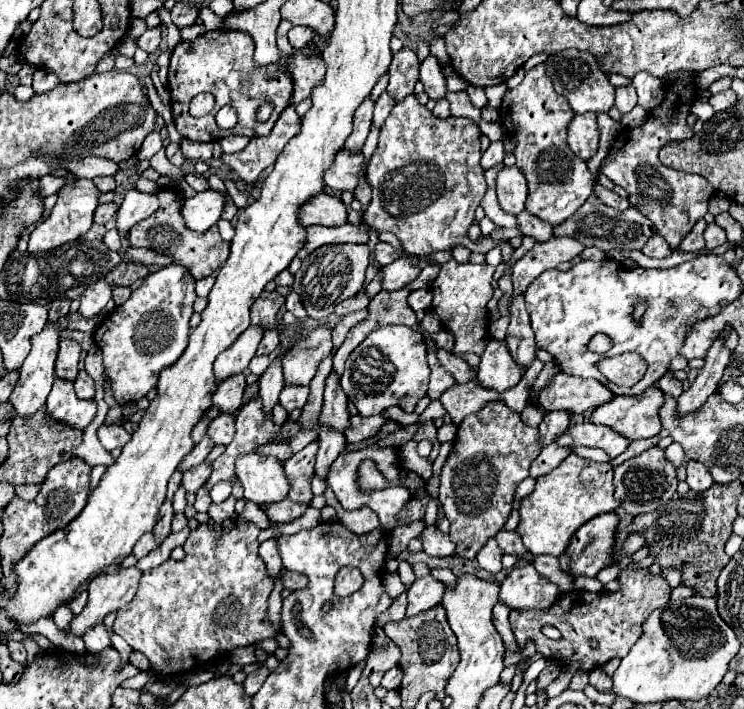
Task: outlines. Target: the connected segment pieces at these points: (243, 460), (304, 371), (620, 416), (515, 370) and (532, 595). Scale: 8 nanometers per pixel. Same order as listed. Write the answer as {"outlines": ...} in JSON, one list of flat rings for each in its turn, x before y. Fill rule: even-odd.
{"outlines":[[[250,452,238,456,236,476,242,480,244,498,262,504,274,504,288,498,290,482,284,474,284,466,274,456]],[[328,324,316,326,308,332,290,352,284,354,284,382,286,384,310,384,314,372,332,350,332,328]],[[656,386,646,388,640,396,614,396,608,404,598,406,588,420,608,426,628,440,652,438,662,428,658,418,662,398,664,392]],[[490,338,478,366,478,380,484,388,504,392,514,388,524,374,524,368,514,362,504,340]],[[532,564,516,566,500,586,500,600,512,610,550,608,558,598,558,586,540,576]]]}

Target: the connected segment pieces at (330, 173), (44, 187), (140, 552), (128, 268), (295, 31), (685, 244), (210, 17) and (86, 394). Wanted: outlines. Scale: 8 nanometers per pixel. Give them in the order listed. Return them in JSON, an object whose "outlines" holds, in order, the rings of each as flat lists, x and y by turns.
{"outlines":[[[342,148,334,156,332,166,324,172,324,184,332,190,354,192,354,188,360,184,360,172,364,168,366,168,366,160,362,152,350,152]],[[48,174,48,176,40,178,40,196,46,198,50,194,56,194,64,184,66,184,64,176,52,176,52,174]],[[146,532,144,536,142,536,142,540,138,540,136,542,136,546,134,546,134,556,136,558,144,558,146,554,150,554,152,550,156,550,160,546,160,542,156,544,156,538,154,538,154,534,152,532]],[[120,262,106,278,110,280,112,286,130,286,136,280,142,280,150,274,150,266,144,264,132,264,132,262]],[[294,26,290,32,288,32,288,40,290,40,290,46,292,48,304,48,310,40,312,40,312,34,310,28,302,28,302,26]],[[698,220,694,224,694,228,690,230,690,234,682,240,680,244,680,250,682,252,698,252,704,248,704,228,706,228,706,220]],[[202,6,202,10,200,10,200,18,202,18,206,30,216,30,216,28,222,26,222,18,218,18,208,6]],[[86,370,78,372,78,378,74,382,74,388,76,388,78,398,82,398,82,400,94,400,94,394,96,394,94,380,90,378,90,374]]]}

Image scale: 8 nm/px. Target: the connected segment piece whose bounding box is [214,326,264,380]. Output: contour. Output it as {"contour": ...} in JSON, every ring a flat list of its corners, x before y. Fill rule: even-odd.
{"contour":[[248,326,236,338,236,342,216,358,216,364,214,364,216,378,224,380,230,374,240,374,250,364,250,360,254,358,256,348,258,348,258,344,262,340,262,334,264,334,264,328]]}

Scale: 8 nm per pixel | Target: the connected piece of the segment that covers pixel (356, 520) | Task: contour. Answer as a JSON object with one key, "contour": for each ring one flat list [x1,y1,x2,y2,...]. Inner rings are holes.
{"contour":[[326,488,326,502,328,502,328,506,332,506,334,510,336,510,336,514,338,514,338,520,342,522,342,524,346,524,346,528,348,530,352,530,352,532,356,532,356,534,366,534,366,532,372,532,372,530,376,530,380,524,378,524,378,518,376,518,376,514,374,512,370,512,370,508,362,508,362,510,358,510,358,514,348,514,346,510,342,510,342,506,338,504,338,500,336,500,336,496,334,496,334,492,330,492,330,488]]}

